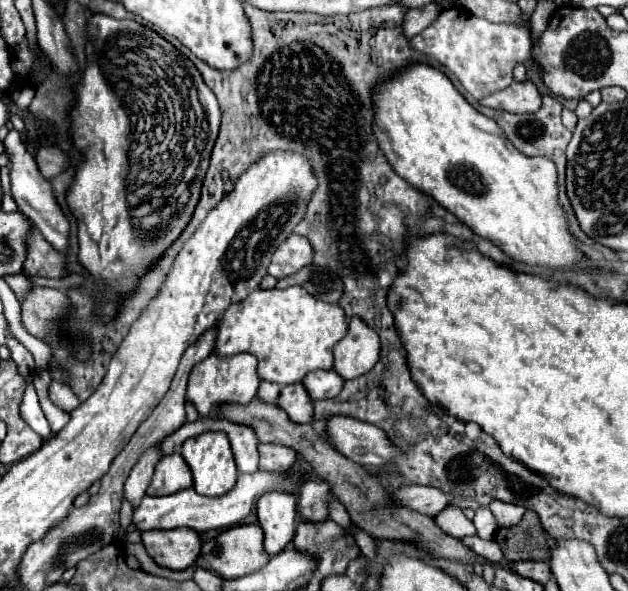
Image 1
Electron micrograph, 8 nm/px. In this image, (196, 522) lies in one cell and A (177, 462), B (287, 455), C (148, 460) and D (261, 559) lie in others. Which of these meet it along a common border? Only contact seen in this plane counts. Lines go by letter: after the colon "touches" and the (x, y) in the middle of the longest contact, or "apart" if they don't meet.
A: touches (169, 494)
B: touches (275, 471)
C: touches (140, 501)
D: touches (232, 526)

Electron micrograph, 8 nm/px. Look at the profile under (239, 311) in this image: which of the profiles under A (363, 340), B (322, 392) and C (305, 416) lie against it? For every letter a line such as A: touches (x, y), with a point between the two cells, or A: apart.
A: touches (338, 343)
B: touches (317, 370)
C: touches (292, 383)

